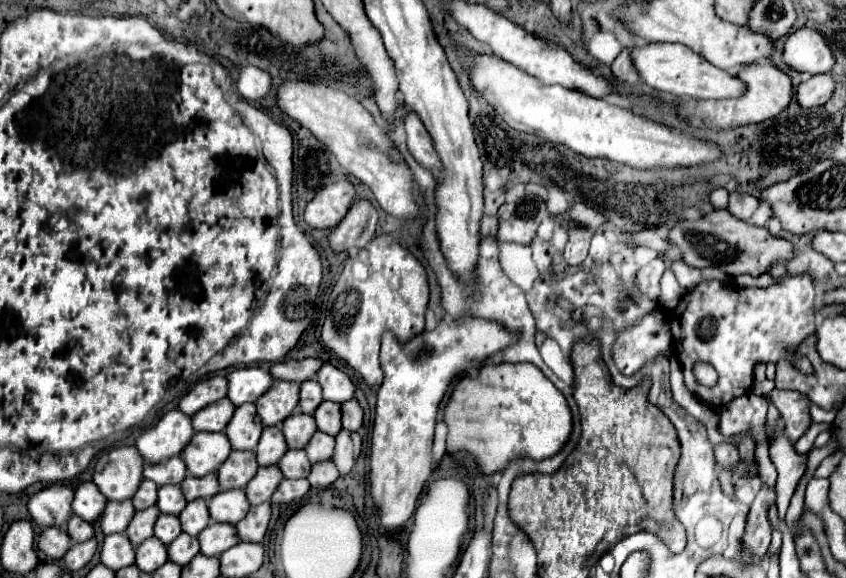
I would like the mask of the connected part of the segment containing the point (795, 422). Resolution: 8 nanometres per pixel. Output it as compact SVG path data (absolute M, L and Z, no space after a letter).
M780 389L770 391L770 399L778 407L778 411L780 411L780 415L782 415L784 423L786 423L788 437L792 441L798 441L812 423L812 419L808 417L810 399L804 397L802 393L780 391Z

